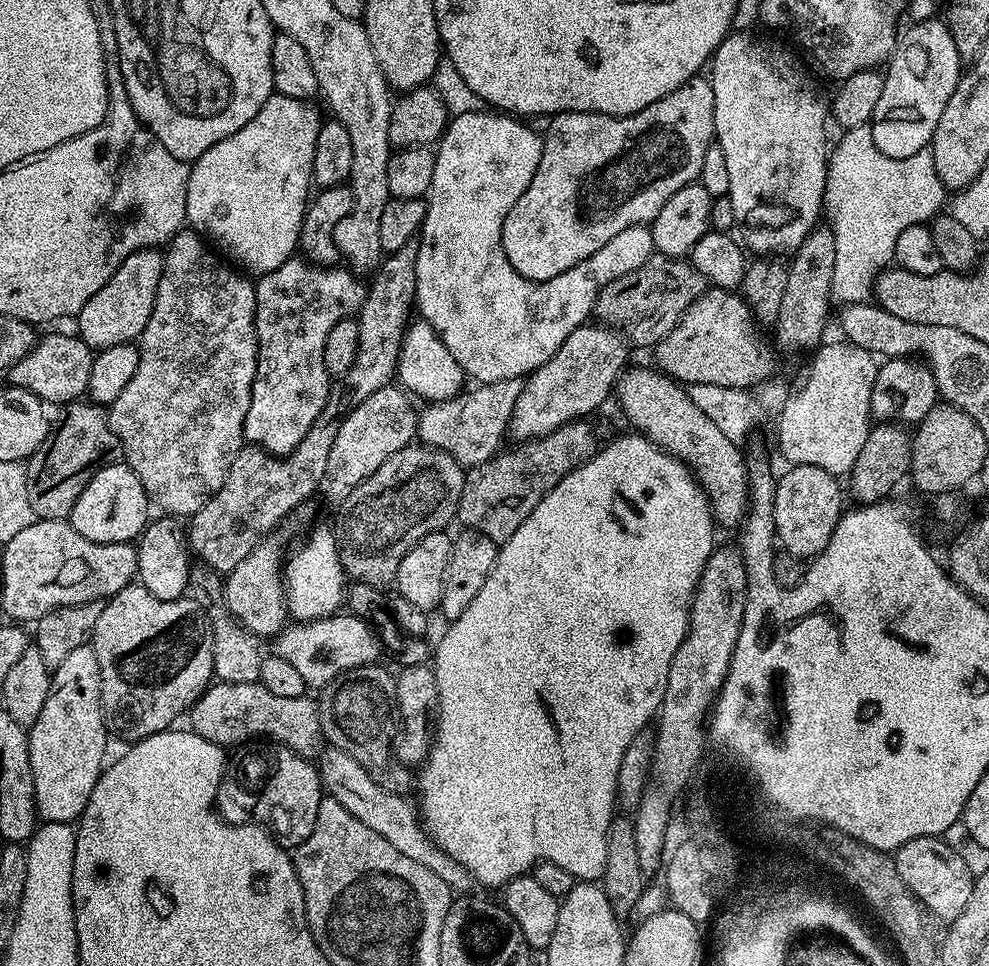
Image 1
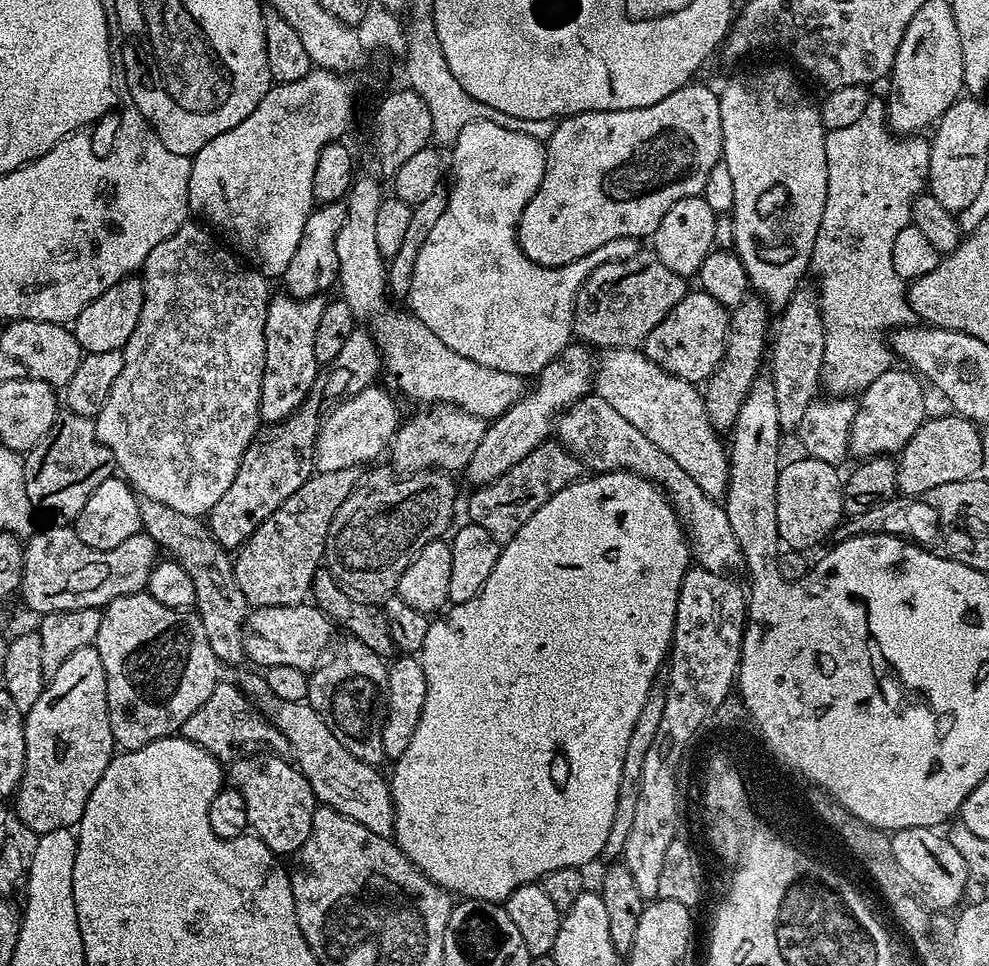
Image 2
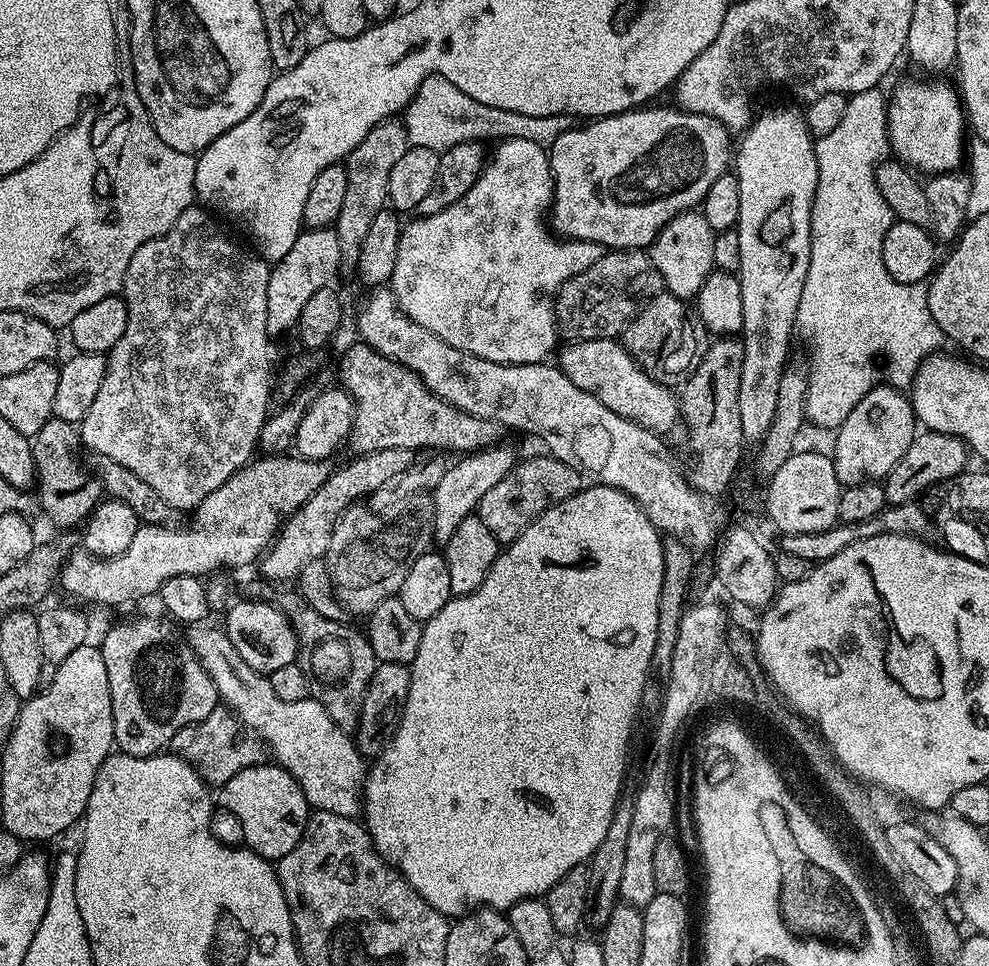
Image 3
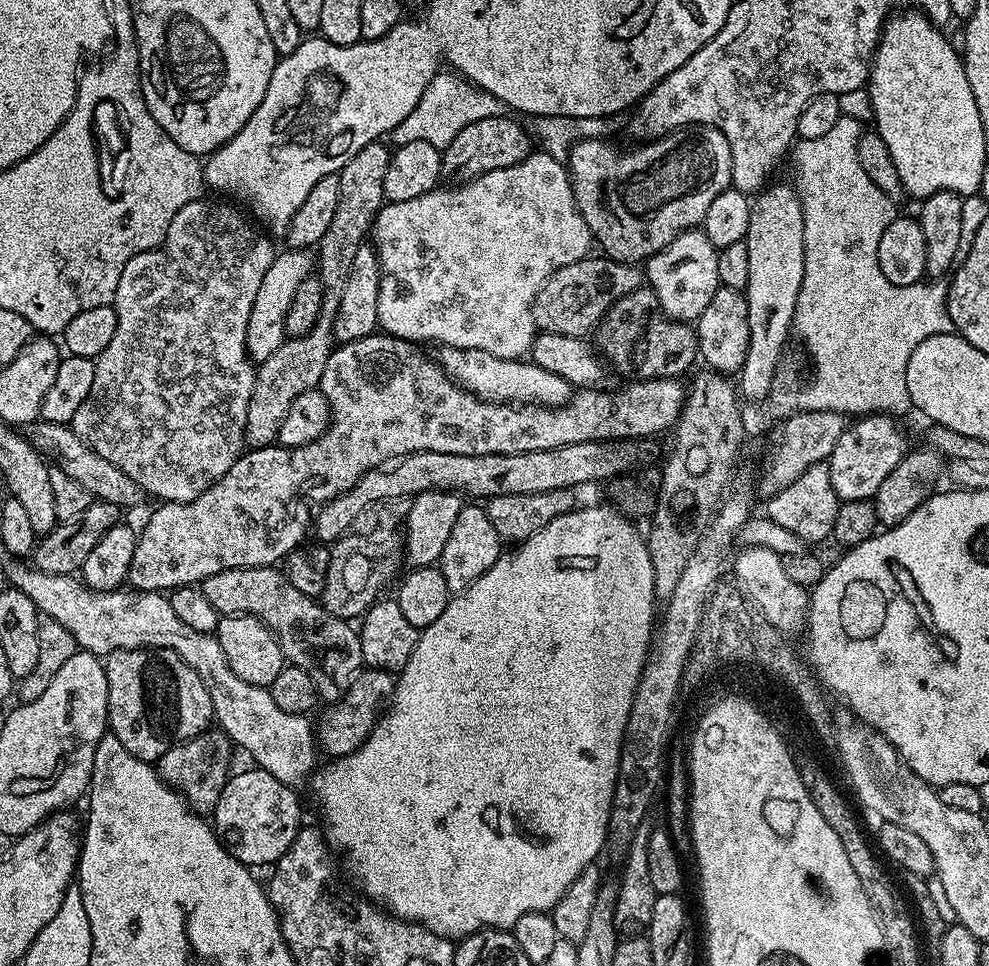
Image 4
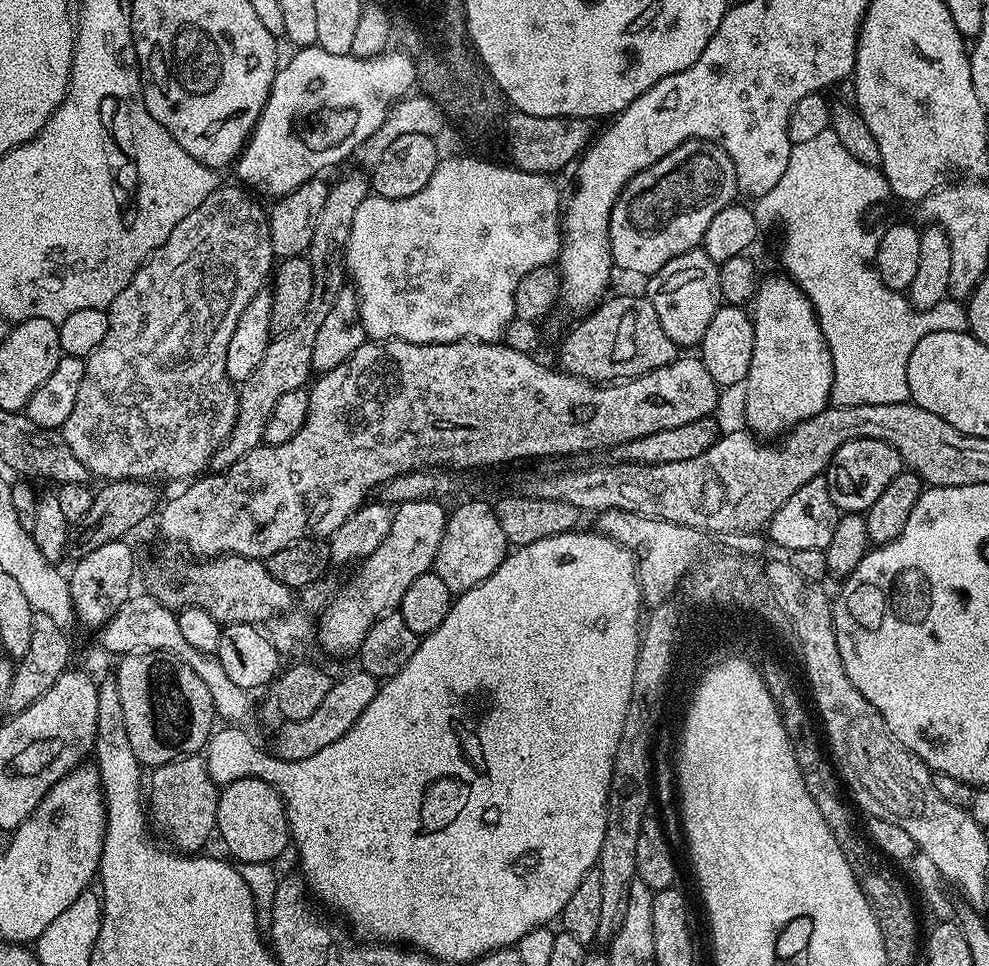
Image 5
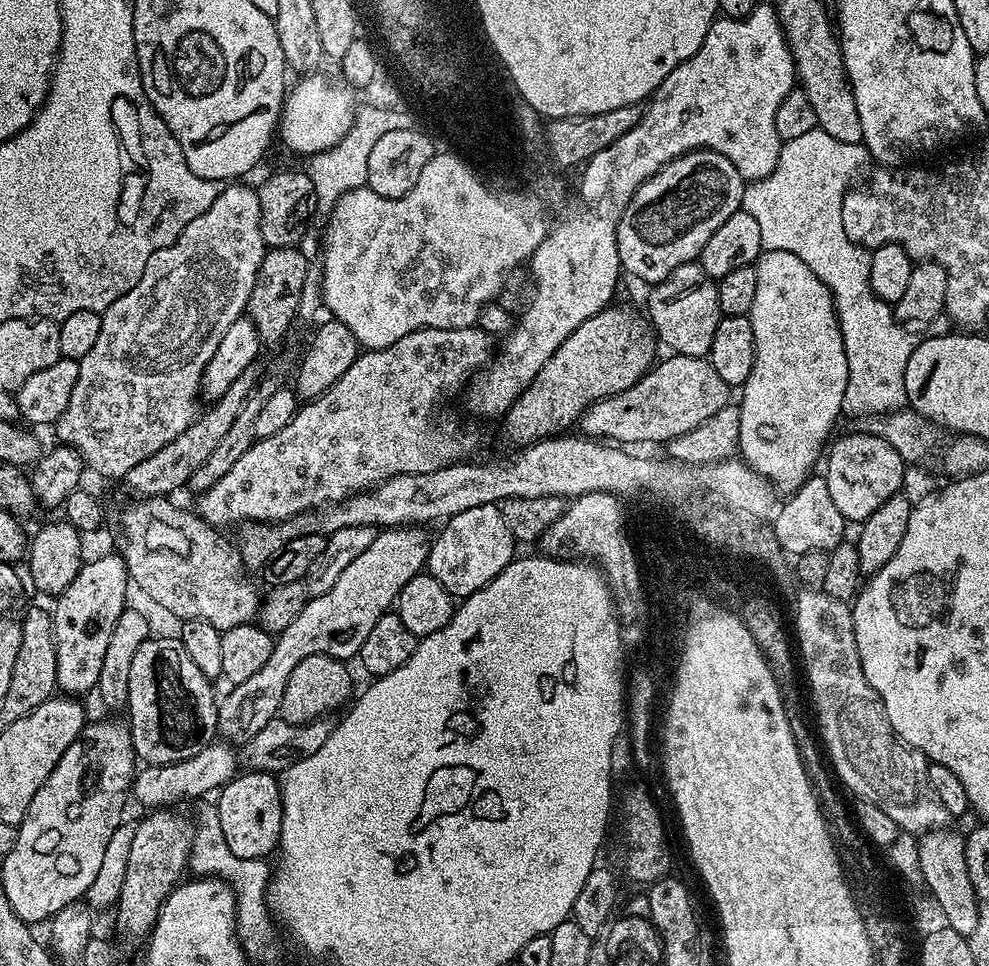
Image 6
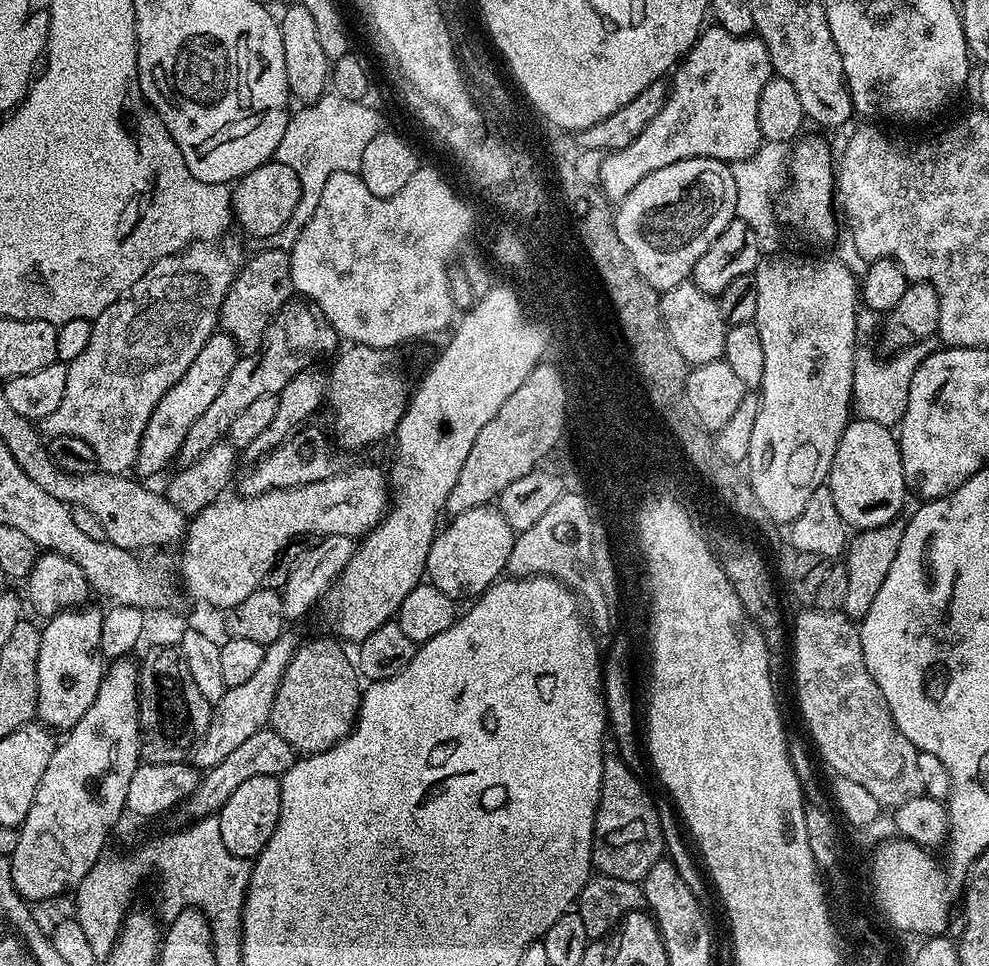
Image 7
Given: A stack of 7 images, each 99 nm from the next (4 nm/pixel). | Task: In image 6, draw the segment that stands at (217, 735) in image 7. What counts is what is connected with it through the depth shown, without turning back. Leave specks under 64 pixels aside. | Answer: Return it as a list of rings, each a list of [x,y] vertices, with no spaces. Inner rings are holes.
[[[401,526],[377,531],[370,550],[358,554],[342,574],[338,582],[326,590],[326,594],[305,599],[302,610],[286,630],[275,637],[272,653],[266,666],[258,674],[246,678],[246,682],[233,684],[218,704],[216,730],[221,741],[232,746],[243,746],[266,722],[277,719],[282,702],[282,690],[290,682],[290,673],[302,658],[327,654],[345,662],[359,657],[362,642],[370,634],[374,622],[395,605],[402,586],[410,578],[421,575],[428,562],[430,536],[420,526]]]

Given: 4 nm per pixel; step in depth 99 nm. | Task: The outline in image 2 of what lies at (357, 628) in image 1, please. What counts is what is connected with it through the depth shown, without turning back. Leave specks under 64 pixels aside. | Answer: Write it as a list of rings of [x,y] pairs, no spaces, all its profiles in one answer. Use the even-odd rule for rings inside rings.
[[[305,602],[290,606],[253,607],[244,620],[242,642],[245,657],[260,664],[261,669],[270,666],[294,666],[298,670],[311,673],[321,663],[324,651],[329,651],[334,625],[325,612],[315,603]],[[328,648],[328,649],[327,649]]]

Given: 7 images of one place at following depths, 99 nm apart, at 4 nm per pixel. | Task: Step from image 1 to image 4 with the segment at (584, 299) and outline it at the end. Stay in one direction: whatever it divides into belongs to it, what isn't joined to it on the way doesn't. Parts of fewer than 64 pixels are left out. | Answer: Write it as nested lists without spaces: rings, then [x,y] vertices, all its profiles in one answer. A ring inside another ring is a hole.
[[[543,150],[533,151],[532,155],[527,156],[521,164],[506,166],[502,170],[490,170],[479,176],[477,180],[471,180],[468,184],[445,188],[437,186],[431,192],[422,194],[418,198],[410,198],[410,202],[385,203],[376,216],[376,220],[372,223],[370,240],[380,259],[376,323],[387,335],[397,336],[405,342],[433,340],[436,346],[445,348],[486,350],[486,354],[494,354],[494,358],[502,358],[503,360],[518,360],[531,353],[532,343],[538,335],[538,329],[532,317],[532,303],[539,288],[556,270],[582,260],[593,251],[591,248],[594,248],[594,237],[590,226],[586,226],[582,214],[576,208],[576,200],[572,196],[572,178],[568,174],[567,167]]]

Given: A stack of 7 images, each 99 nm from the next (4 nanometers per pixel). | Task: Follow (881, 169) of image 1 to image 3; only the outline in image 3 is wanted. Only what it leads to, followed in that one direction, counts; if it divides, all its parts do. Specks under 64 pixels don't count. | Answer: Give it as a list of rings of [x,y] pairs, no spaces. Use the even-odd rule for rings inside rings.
[[[879,87],[870,90],[862,90],[861,92],[848,96],[848,105],[846,106],[846,114],[842,117],[842,122],[838,122],[835,130],[830,130],[830,134],[819,137],[816,140],[816,157],[818,158],[818,190],[814,198],[814,206],[812,207],[812,221],[810,222],[810,230],[812,237],[810,238],[810,270],[806,274],[806,286],[802,286],[802,302],[798,302],[798,310],[796,311],[795,331],[802,339],[808,343],[808,389],[806,390],[806,420],[809,425],[817,424],[820,428],[829,428],[835,430],[839,428],[842,422],[846,422],[846,414],[850,414],[850,410],[854,410],[854,406],[858,406],[858,402],[862,402],[862,398],[866,398],[866,394],[870,394],[870,390],[887,386],[889,388],[899,388],[901,390],[911,389],[912,380],[916,376],[920,363],[933,355],[943,344],[946,344],[944,332],[938,326],[938,322],[934,322],[934,314],[930,314],[930,306],[928,305],[928,285],[922,284],[903,284],[902,282],[894,282],[894,278],[890,278],[890,274],[886,271],[886,262],[882,262],[882,242],[886,242],[886,230],[890,230],[890,226],[894,223],[894,217],[890,206],[886,206],[886,198],[882,198],[882,194],[878,190],[878,182],[876,181],[876,168],[880,165],[880,161],[885,159],[890,152],[890,141],[888,139],[888,100],[880,93]]]

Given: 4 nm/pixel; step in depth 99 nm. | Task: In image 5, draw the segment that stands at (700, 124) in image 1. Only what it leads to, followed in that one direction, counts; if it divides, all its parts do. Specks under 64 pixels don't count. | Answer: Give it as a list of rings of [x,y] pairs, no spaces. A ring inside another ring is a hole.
[[[688,140],[682,146],[670,150],[666,158],[654,162],[646,170],[642,170],[628,185],[620,191],[616,205],[610,214],[610,250],[612,263],[617,269],[625,268],[628,272],[637,272],[641,278],[653,276],[666,262],[678,258],[678,254],[686,254],[691,248],[701,247],[704,243],[706,226],[726,205],[737,199],[736,175],[730,158],[717,144],[709,140]]]

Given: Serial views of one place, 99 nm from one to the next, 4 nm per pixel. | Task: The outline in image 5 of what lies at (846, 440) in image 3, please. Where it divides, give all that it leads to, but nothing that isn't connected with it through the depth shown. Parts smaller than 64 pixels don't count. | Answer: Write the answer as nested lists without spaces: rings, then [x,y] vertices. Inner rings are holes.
[[[855,440],[846,442],[832,455],[832,463],[828,465],[828,489],[830,498],[837,509],[844,514],[864,514],[874,502],[878,502],[882,490],[894,482],[894,478],[902,471],[900,455],[894,446],[877,440]]]

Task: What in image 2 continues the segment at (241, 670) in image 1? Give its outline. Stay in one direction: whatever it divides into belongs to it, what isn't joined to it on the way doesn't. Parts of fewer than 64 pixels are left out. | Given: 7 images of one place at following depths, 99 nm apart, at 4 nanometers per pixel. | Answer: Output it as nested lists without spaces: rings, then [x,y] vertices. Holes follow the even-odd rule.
[[[140,496],[139,502],[141,529],[155,542],[157,549],[164,551],[165,548],[168,551],[165,553],[177,560],[182,570],[190,574],[190,582],[194,582],[194,611],[206,630],[210,650],[214,650],[221,665],[228,666],[239,660],[243,661],[245,654],[242,630],[250,605],[242,594],[242,586],[238,586],[233,557],[212,536],[207,523],[201,517],[181,514],[171,506],[154,502],[154,498]]]

